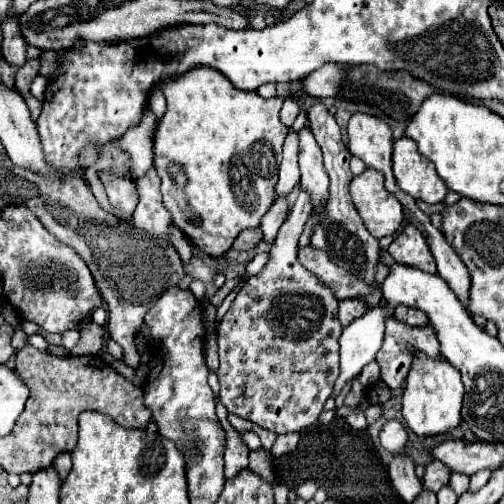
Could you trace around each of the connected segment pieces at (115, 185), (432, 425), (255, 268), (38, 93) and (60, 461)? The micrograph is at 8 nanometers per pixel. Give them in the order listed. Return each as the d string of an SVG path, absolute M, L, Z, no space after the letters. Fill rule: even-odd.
M98 172L98 174L106 186L106 194L108 194L112 208L118 214L132 214L136 208L136 202L138 202L138 194L134 190L132 178L128 174L124 178L114 178L106 172Z
M422 352L412 362L410 374L406 378L404 396L402 396L402 414L406 424L412 428L414 434L420 438L446 434L462 424L462 398L464 398L464 384L460 380L458 370L450 366L450 362L426 358Z
M260 252L260 254L256 254L256 258L246 266L246 272L240 276L239 283L245 278L250 278L254 276L254 274L258 274L258 272L268 264L268 258L270 258L268 252Z
M36 76L32 86L30 86L30 92L36 96L36 98L46 98L46 90L50 86L50 80L44 78L44 76Z
M70 452L60 454L60 456L54 460L54 466L56 466L60 478L66 478L66 474L70 474L70 470L72 470L72 456L70 456Z

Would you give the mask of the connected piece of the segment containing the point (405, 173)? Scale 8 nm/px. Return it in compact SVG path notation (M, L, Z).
M402 136L394 142L394 178L400 190L410 194L414 200L424 200L428 204L444 202L448 194L446 182L438 176L434 164L424 158L412 138Z

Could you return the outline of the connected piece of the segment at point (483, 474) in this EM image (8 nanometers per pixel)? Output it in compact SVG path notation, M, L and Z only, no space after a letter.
M480 470L470 477L470 488L468 492L477 492L482 488L490 479L492 474L491 470Z

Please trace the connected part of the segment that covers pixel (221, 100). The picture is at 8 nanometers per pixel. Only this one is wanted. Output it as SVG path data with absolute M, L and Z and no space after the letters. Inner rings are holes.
M194 66L192 70L160 82L166 96L166 112L158 118L152 150L154 168L162 182L162 196L166 208L174 214L176 226L200 246L210 258L224 256L238 232L256 228L266 210L274 204L274 186L278 182L278 168L282 162L282 142L288 128L280 122L278 112L282 98L262 98L254 90L238 90L222 72L210 66Z

